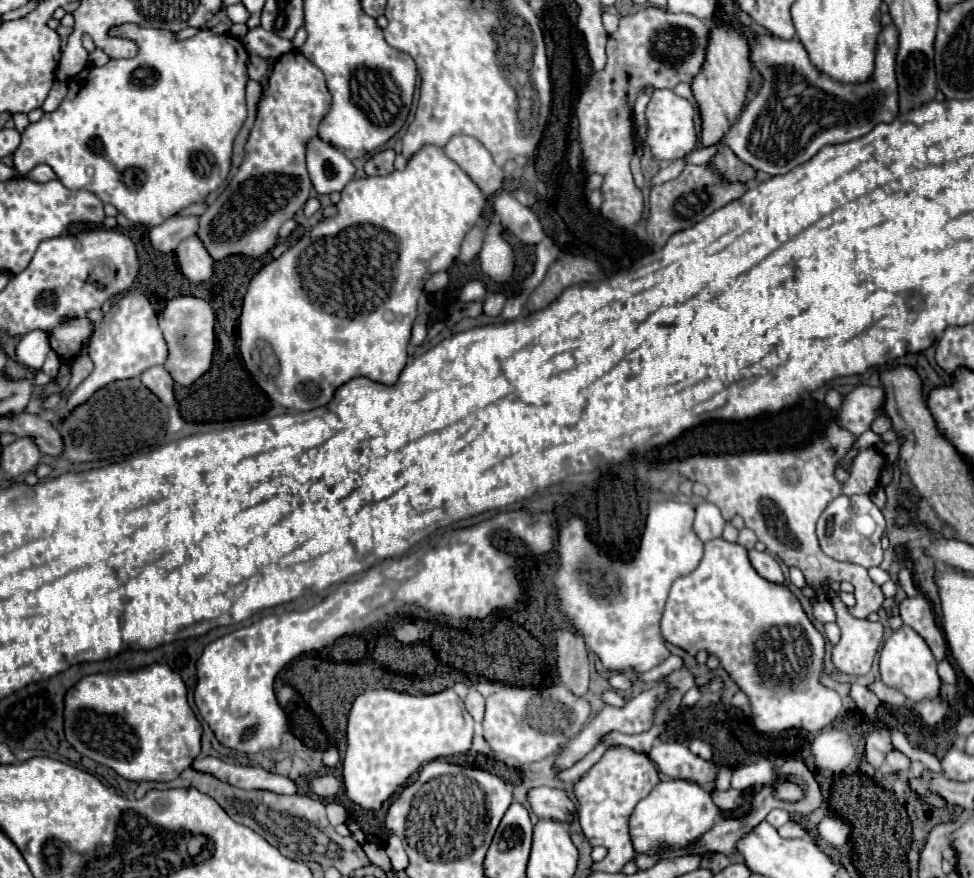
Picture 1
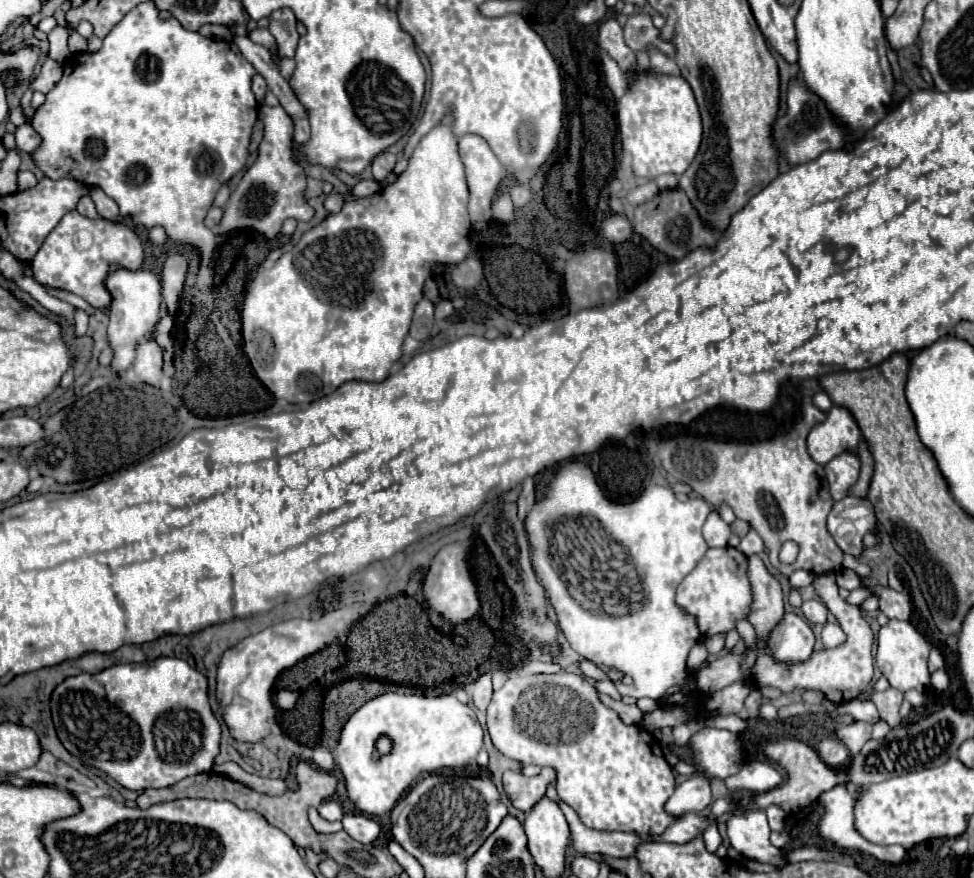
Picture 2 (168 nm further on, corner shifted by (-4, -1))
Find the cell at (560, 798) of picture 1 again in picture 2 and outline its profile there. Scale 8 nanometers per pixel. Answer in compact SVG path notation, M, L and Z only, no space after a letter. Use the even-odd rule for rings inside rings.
M542 769L536 777L524 777L518 771L504 771L502 785L510 803L520 811L530 811L532 805L546 794L546 785L554 781L552 769Z

